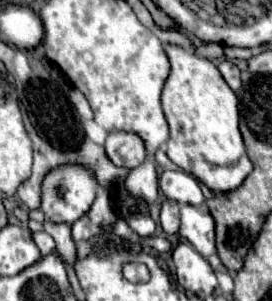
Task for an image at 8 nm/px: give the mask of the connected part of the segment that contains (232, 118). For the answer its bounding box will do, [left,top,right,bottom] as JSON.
[161,46,253,192]

